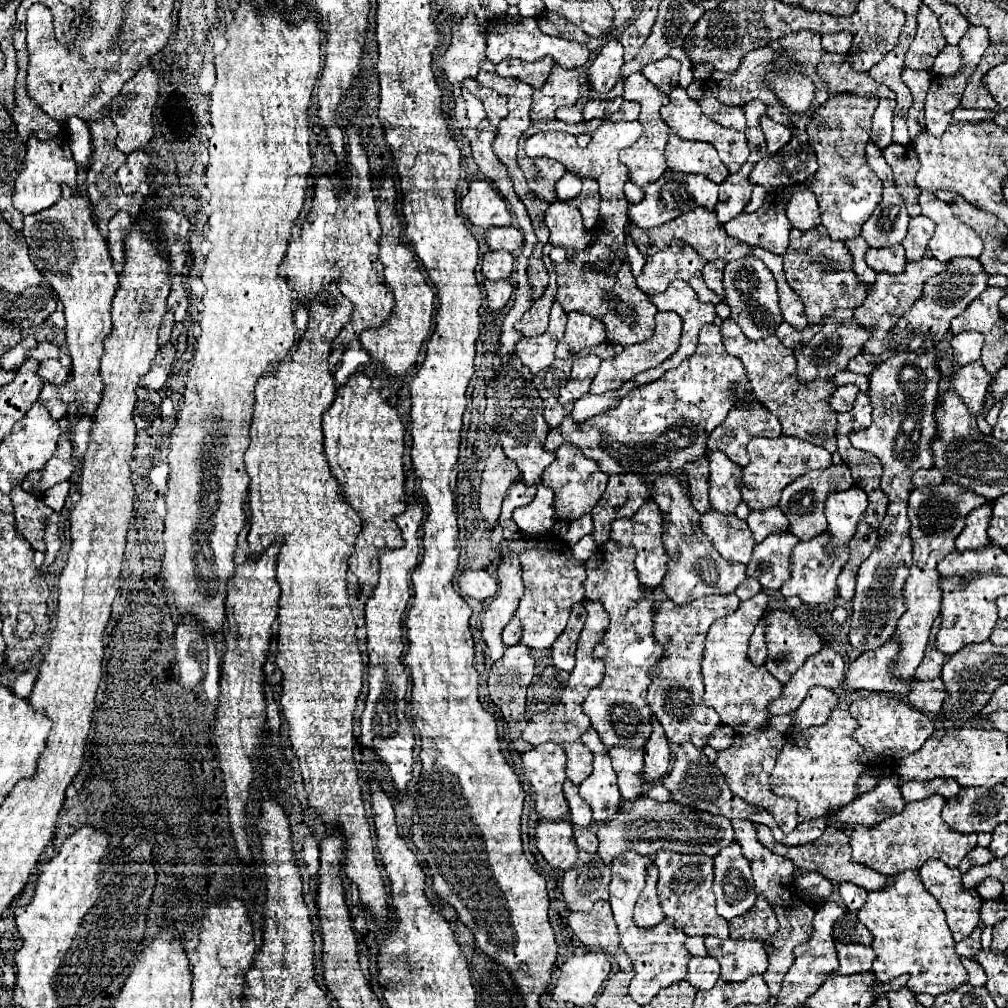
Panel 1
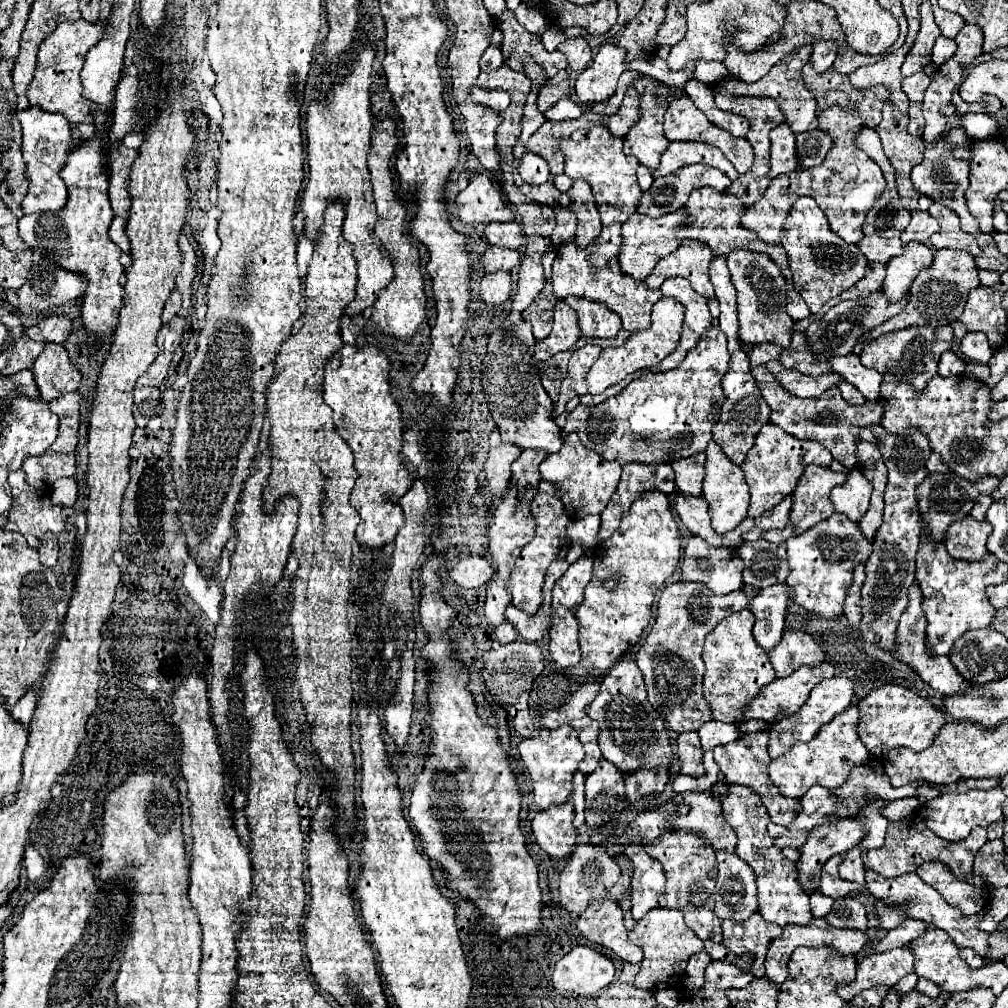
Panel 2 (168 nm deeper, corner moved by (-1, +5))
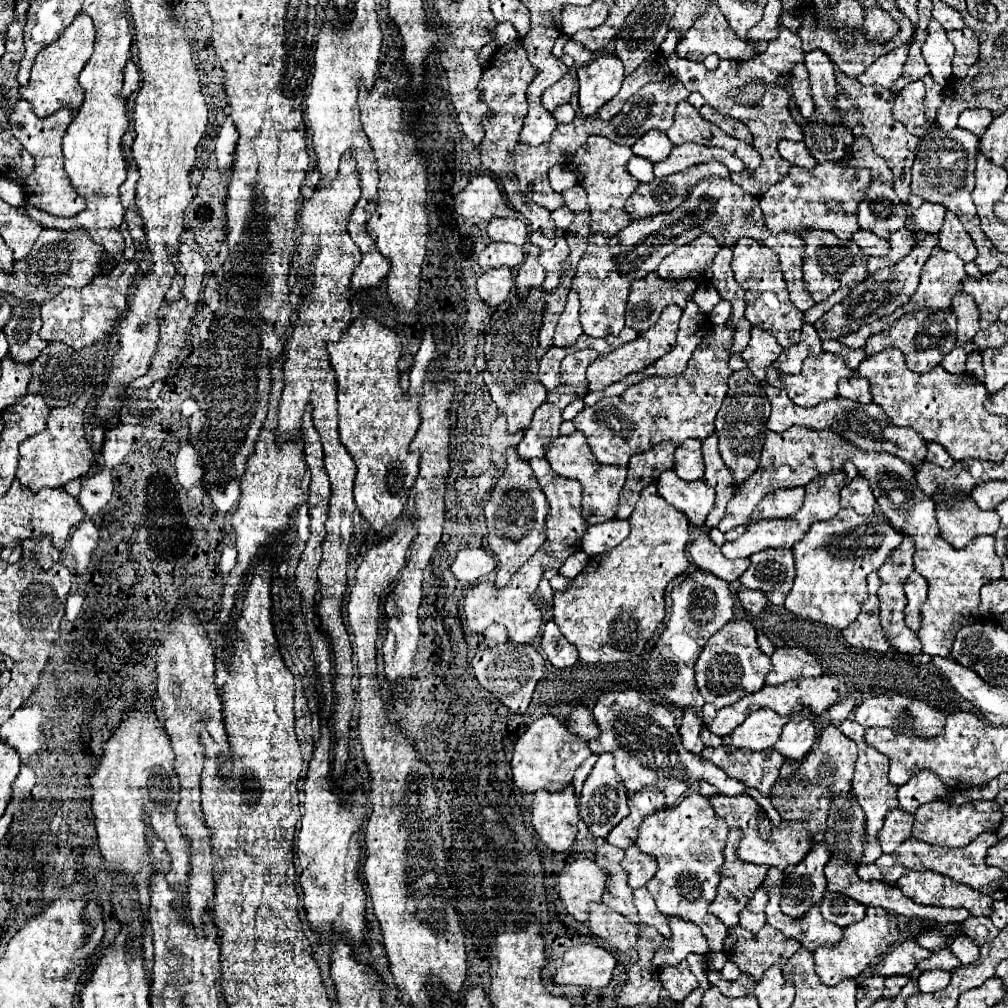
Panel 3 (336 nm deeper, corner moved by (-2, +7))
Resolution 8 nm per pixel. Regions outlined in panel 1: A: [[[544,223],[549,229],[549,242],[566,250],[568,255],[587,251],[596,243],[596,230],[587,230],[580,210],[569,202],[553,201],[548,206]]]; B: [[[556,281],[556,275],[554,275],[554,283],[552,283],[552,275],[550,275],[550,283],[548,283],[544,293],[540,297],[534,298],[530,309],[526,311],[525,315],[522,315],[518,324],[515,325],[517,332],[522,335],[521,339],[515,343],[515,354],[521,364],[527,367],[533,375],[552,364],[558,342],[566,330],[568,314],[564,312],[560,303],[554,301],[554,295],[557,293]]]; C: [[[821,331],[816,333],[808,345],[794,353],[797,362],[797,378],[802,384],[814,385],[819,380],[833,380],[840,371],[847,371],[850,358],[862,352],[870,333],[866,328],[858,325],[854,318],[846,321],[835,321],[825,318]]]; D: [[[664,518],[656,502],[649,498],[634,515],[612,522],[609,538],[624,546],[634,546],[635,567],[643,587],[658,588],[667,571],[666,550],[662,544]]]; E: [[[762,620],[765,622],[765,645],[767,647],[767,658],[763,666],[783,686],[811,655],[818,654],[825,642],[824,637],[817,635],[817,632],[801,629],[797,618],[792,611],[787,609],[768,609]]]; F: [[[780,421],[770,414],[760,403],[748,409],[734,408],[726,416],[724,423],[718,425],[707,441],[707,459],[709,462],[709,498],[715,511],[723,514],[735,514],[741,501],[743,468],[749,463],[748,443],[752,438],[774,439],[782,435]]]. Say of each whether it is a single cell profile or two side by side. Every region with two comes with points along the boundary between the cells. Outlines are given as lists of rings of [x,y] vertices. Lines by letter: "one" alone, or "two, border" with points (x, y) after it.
A: one
B: two, border (554, 301), (549, 308), (548, 323), (545, 330), (534, 336), (522, 335)
C: one
D: one
E: one
F: two, border (707, 452), (714, 449), (721, 450), (732, 461), (743, 467)

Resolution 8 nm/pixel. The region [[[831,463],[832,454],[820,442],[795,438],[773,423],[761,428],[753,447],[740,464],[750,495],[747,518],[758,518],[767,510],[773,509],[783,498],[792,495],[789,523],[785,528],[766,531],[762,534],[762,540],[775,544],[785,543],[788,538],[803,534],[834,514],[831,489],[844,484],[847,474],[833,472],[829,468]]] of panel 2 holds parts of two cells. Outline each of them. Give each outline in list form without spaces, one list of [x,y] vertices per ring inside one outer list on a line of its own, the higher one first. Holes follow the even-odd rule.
[[[773,423],[763,426],[753,447],[740,464],[750,495],[747,518],[758,518],[767,510],[773,509],[783,498],[792,495],[805,467],[811,464],[829,467],[831,463],[832,454],[820,442],[795,438]]]
[[[815,464],[805,467],[805,471],[792,493],[792,509],[789,523],[787,523],[785,528],[766,531],[766,533],[762,534],[762,540],[768,540],[775,544],[785,543],[788,538],[799,536],[799,534],[803,534],[803,532],[814,528],[818,522],[832,516],[835,509],[830,499],[831,489],[844,484],[846,480],[847,474],[833,472],[829,467],[816,466]]]

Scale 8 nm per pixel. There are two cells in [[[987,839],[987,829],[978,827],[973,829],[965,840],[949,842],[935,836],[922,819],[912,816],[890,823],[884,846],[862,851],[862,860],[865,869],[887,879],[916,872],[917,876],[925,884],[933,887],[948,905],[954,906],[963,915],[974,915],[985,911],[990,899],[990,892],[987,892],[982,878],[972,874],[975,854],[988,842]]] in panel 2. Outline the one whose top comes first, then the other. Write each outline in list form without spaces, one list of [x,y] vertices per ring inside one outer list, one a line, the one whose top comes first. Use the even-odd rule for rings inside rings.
[[[912,816],[890,823],[885,835],[884,846],[875,850],[862,851],[862,860],[865,869],[876,872],[876,874],[887,879],[916,872],[917,867],[925,862],[939,861],[948,866],[952,870],[953,876],[961,881],[986,889],[982,878],[974,877],[972,874],[972,866],[974,866],[975,854],[988,842],[987,839],[987,829],[978,827],[973,829],[965,840],[949,842],[944,840],[944,838],[935,836],[927,828],[925,822],[922,822],[922,819]]]
[[[925,862],[917,867],[916,873],[925,884],[933,887],[948,905],[954,906],[963,915],[979,914],[988,906],[990,892],[956,878],[952,870],[942,862]]]

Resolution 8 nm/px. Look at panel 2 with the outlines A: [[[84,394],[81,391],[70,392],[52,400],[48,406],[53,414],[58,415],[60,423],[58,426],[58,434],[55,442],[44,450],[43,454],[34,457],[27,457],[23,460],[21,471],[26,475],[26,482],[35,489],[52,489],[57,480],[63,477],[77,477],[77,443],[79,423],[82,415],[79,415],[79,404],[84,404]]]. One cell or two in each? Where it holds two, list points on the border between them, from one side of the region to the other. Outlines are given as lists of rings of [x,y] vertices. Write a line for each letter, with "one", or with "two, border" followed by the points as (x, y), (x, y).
A: one

